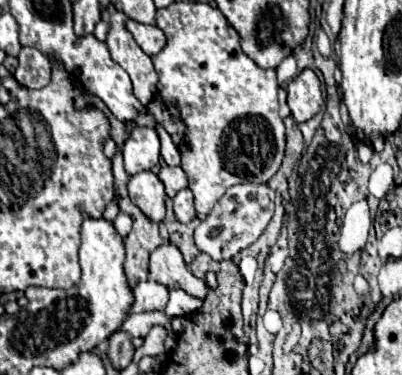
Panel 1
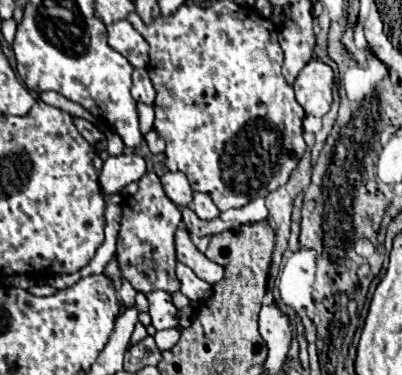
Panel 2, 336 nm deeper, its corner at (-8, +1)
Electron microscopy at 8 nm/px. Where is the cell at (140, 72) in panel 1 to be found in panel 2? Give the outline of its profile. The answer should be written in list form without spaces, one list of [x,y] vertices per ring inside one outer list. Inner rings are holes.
[[[134,70],[132,74],[132,96],[136,102],[144,102],[144,104],[154,104],[156,98],[156,90],[152,88],[152,82],[146,74],[146,70]]]

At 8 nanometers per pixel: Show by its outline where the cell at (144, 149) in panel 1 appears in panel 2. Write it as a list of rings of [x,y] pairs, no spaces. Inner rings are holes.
[[[126,150],[124,154],[110,156],[104,162],[98,180],[100,180],[104,194],[116,194],[126,184],[138,182],[144,174],[146,174],[144,158],[140,154],[136,154],[134,150]]]

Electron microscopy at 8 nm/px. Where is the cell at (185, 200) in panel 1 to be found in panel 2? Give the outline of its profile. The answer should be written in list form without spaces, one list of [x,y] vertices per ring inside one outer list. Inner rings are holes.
[[[196,192],[196,194],[194,194],[192,210],[196,212],[196,216],[198,216],[200,220],[214,220],[214,218],[220,214],[218,208],[214,206],[214,202],[210,200],[210,196],[204,196],[202,192]]]

